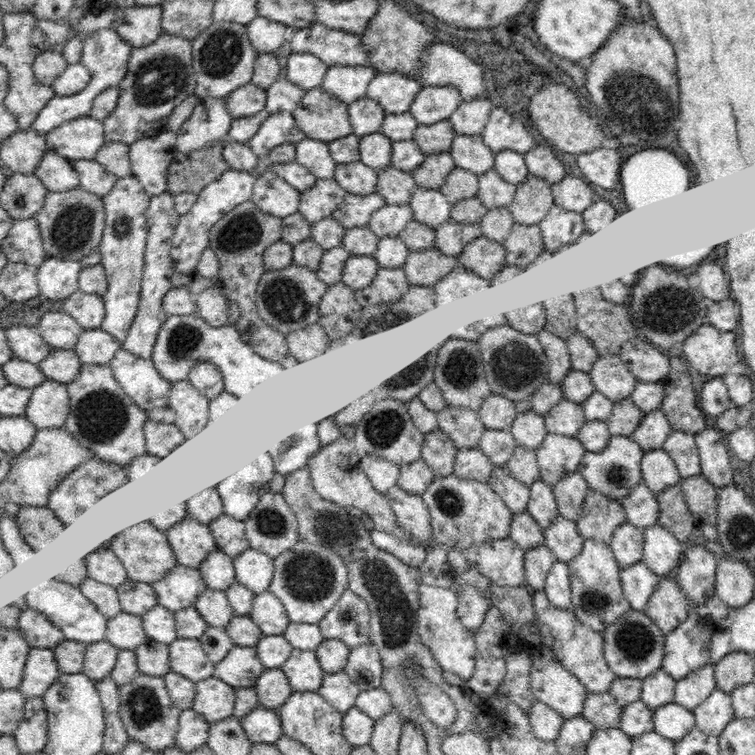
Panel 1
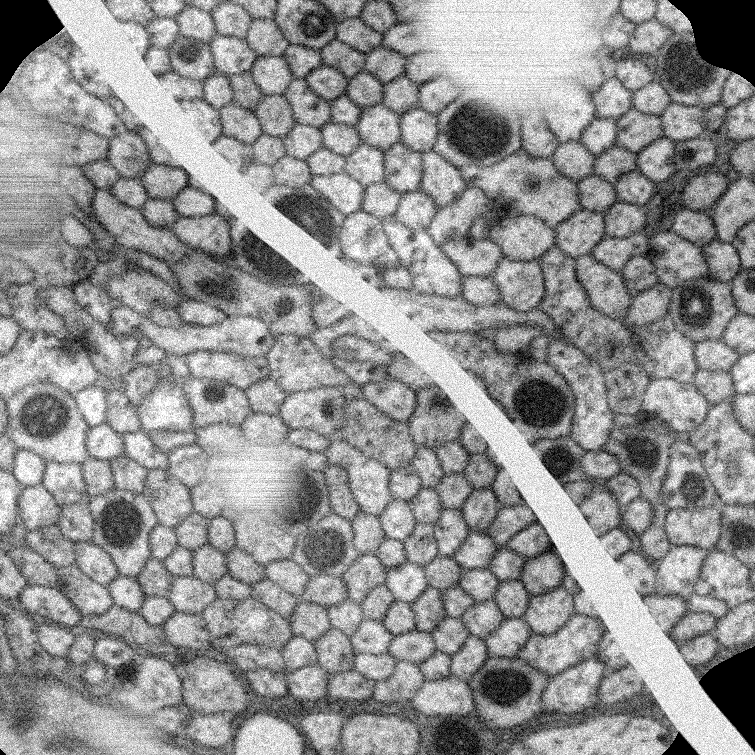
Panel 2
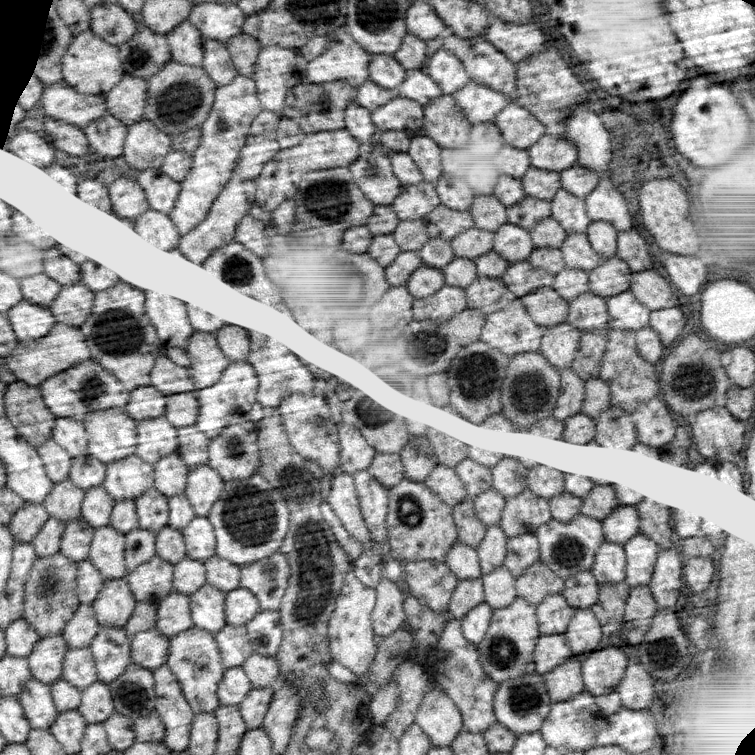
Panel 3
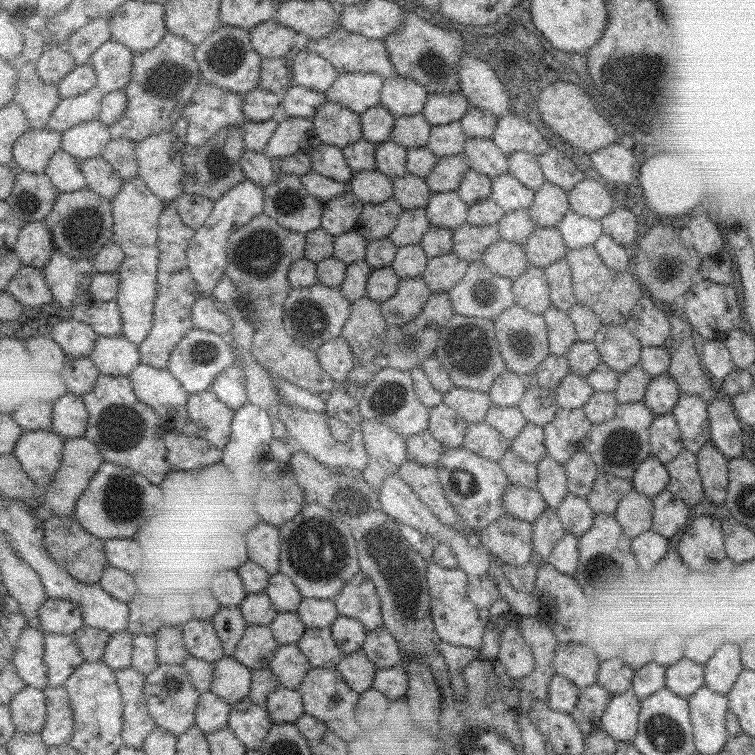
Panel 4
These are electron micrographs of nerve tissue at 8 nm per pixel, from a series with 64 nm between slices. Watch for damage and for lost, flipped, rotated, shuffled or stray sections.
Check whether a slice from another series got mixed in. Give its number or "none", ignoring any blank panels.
none

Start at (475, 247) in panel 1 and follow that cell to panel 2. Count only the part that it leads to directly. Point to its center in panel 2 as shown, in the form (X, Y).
(324, 592)

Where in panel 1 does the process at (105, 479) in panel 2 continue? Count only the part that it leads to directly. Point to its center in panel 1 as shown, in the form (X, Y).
(600, 514)

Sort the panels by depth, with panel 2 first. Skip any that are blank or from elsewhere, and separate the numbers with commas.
2, 4, 3, 1

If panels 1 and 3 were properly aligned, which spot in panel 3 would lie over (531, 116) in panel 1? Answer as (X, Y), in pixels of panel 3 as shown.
(640, 201)

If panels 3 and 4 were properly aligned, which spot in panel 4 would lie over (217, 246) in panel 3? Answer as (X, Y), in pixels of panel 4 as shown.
(177, 342)

